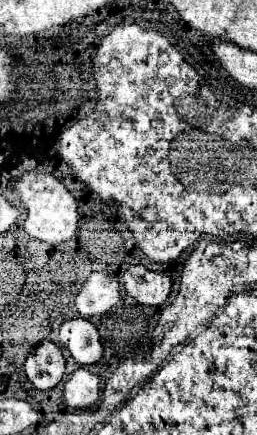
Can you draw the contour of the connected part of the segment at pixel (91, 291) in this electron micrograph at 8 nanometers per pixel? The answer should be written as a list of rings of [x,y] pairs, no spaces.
[[[95,271],[76,297],[76,309],[82,317],[100,317],[120,301],[118,279],[111,274]]]

